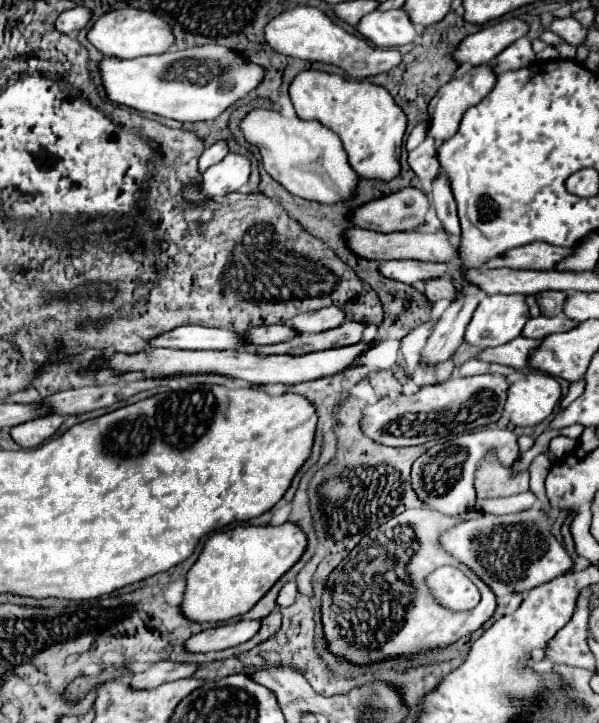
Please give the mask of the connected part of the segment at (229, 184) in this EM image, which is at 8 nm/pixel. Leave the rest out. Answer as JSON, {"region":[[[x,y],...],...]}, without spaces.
{"region":[[[229,153],[221,163],[215,163],[203,173],[201,191],[211,197],[223,197],[241,189],[249,181],[251,161],[245,155]]]}

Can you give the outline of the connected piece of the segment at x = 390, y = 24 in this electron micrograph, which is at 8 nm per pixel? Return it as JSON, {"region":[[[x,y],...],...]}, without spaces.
{"region":[[[393,9],[385,13],[373,11],[359,21],[357,31],[377,47],[409,45],[417,37],[413,21],[409,19],[409,15],[405,15],[403,9]]]}

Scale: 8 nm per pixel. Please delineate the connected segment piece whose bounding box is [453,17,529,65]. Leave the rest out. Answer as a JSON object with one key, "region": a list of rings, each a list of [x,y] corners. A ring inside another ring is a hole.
{"region":[[[517,17],[503,19],[491,27],[479,29],[477,33],[465,37],[463,43],[459,43],[457,51],[453,53],[453,59],[459,65],[489,63],[511,43],[515,43],[521,37],[527,37],[527,31],[529,31],[529,25],[523,19],[517,19]]]}

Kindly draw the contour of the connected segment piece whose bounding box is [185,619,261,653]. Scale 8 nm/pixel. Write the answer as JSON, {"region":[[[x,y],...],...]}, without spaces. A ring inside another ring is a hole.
{"region":[[[241,619],[235,623],[227,623],[227,625],[217,625],[211,629],[205,629],[197,635],[193,635],[185,647],[189,651],[221,651],[227,647],[235,647],[239,643],[249,641],[253,635],[257,635],[257,631],[261,629],[261,621],[251,621],[251,619]]]}

